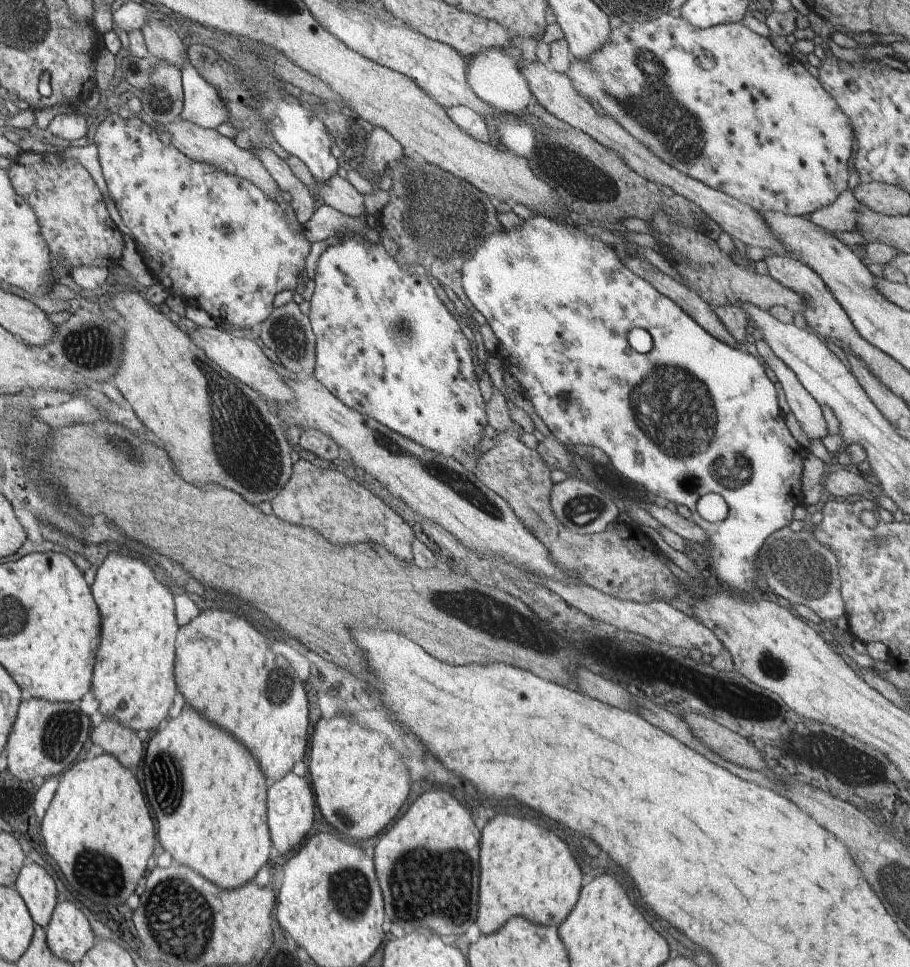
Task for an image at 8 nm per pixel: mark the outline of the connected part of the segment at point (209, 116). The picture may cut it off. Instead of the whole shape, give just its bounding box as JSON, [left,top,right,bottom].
[180,62,228,129]

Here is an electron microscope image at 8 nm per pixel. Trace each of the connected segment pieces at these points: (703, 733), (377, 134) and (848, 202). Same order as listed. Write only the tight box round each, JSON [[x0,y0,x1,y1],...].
[[684,714,765,770],[361,127,405,182],[811,189,861,233]]

